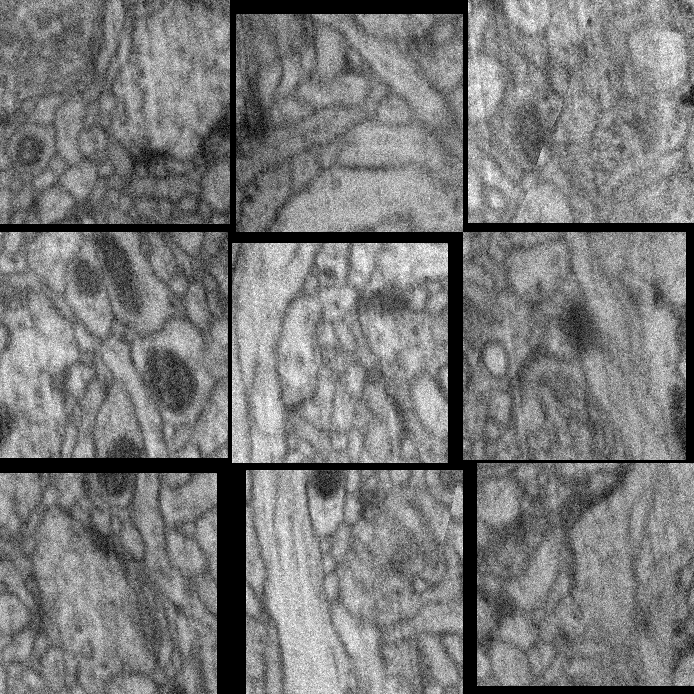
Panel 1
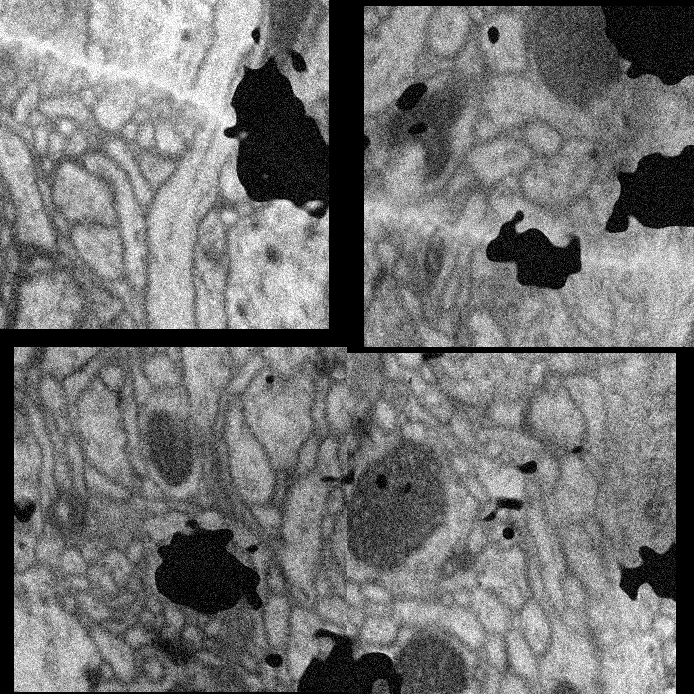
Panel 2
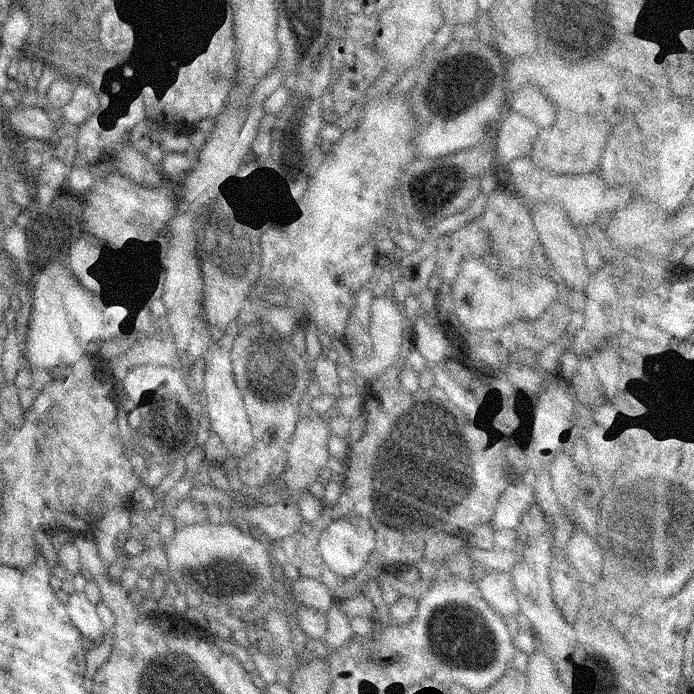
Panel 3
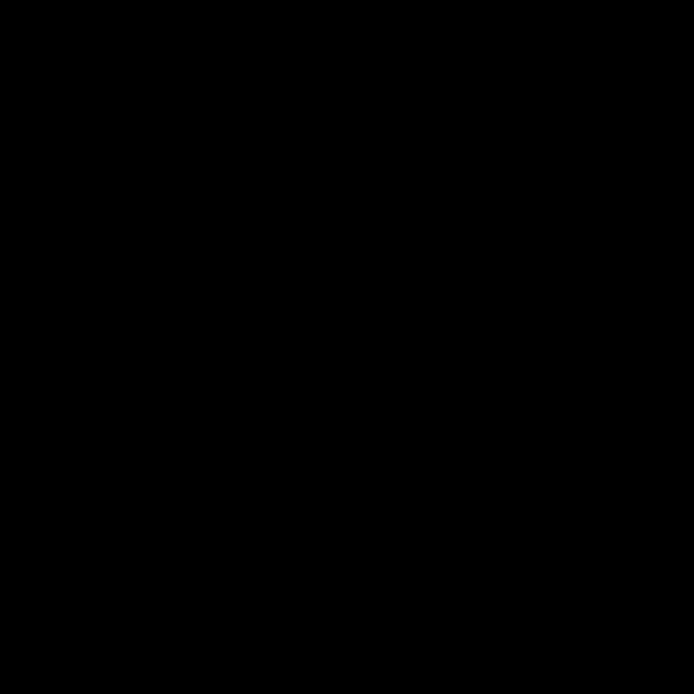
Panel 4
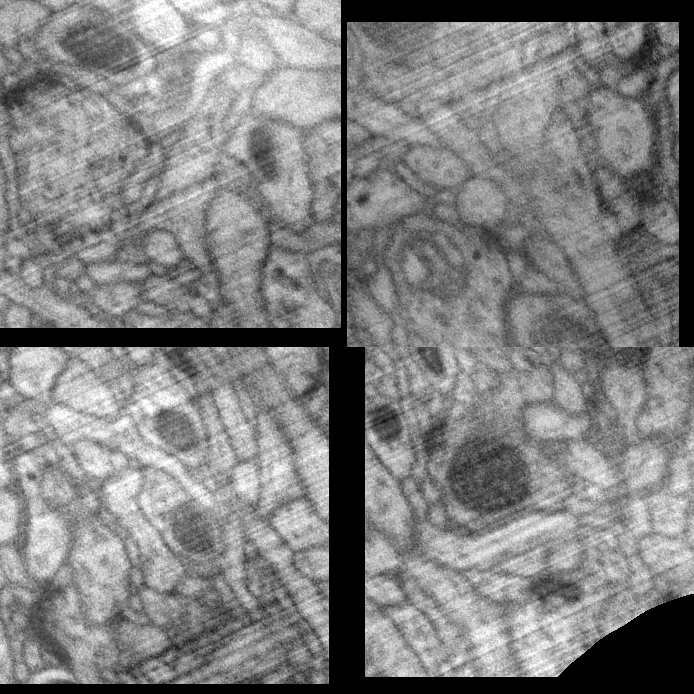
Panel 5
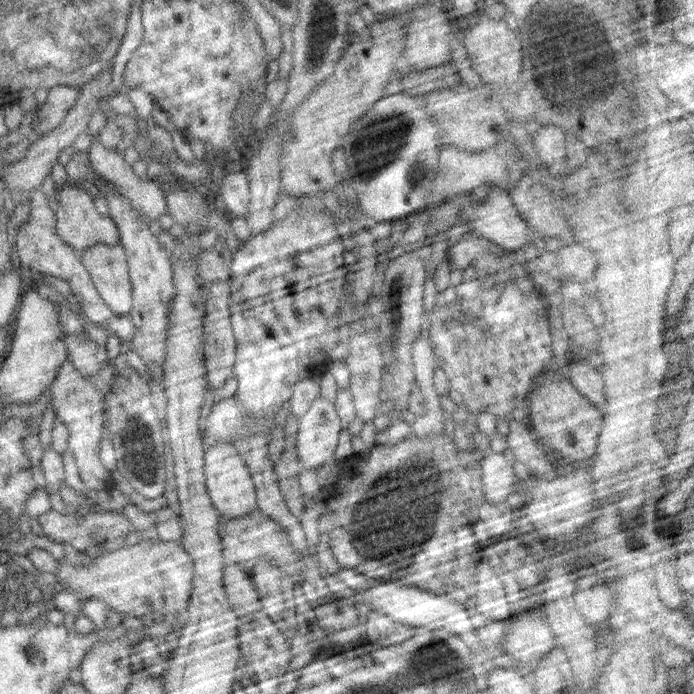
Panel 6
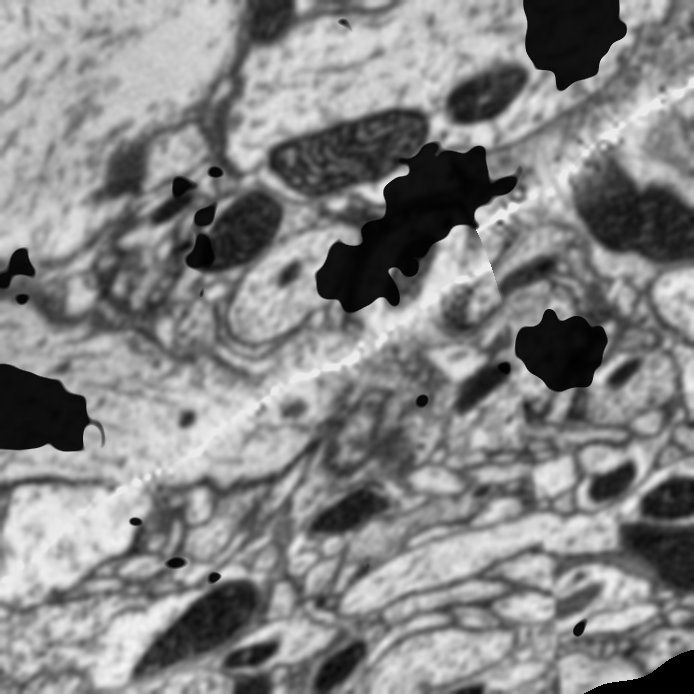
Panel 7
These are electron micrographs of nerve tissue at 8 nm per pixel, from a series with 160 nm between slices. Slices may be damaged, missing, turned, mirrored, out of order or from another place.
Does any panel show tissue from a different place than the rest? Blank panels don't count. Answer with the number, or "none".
7

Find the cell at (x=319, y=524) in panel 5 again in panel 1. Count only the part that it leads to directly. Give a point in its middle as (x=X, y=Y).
(x=208, y=534)

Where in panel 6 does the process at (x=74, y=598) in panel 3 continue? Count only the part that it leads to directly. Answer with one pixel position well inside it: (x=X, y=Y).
(x=105, y=672)

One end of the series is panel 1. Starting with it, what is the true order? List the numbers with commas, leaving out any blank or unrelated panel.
1, 5, 6, 2, 3

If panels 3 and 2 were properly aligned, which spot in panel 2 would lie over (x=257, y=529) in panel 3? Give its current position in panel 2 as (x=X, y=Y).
(x=270, y=543)

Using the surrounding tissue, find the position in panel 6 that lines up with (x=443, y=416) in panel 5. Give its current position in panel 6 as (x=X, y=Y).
(x=374, y=461)

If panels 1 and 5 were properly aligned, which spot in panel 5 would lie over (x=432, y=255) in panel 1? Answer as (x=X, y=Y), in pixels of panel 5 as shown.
(x=366, y=214)

